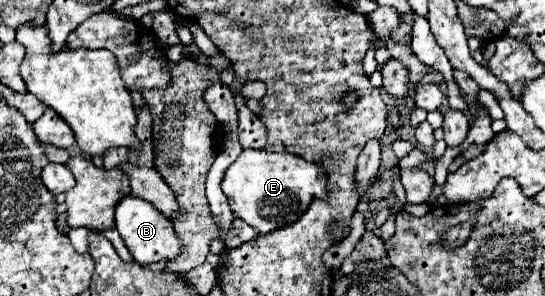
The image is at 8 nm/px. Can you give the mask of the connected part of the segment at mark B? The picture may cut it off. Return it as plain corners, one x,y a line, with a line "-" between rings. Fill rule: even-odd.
125,195
117,209
115,209
115,227
119,235
123,237
129,253
139,261
141,265
149,265
161,259
173,259
179,253
179,239
175,237
173,223
159,213
151,203
135,197
135,195

